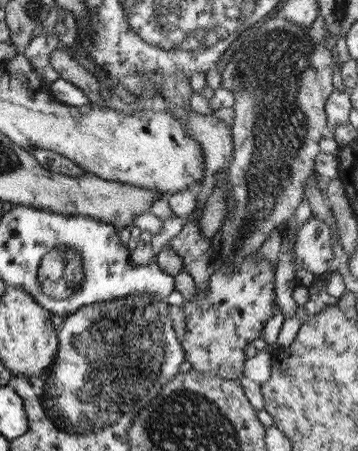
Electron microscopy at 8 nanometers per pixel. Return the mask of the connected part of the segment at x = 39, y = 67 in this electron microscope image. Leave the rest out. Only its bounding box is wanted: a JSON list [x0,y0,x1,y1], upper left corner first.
[23,35,59,83]

